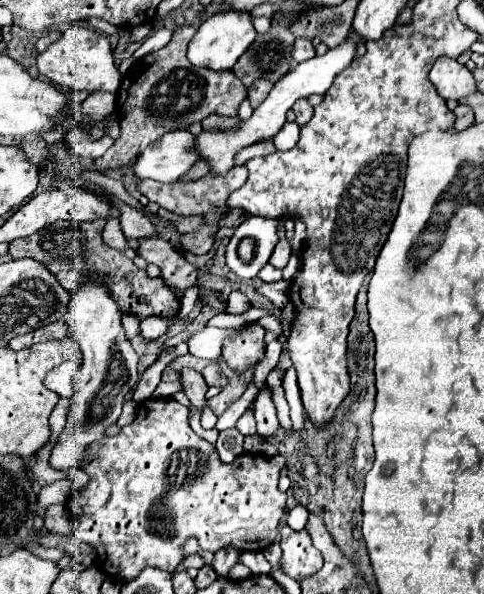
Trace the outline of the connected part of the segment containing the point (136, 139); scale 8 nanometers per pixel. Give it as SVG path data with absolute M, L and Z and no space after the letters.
M193 26L177 28L167 46L137 60L123 76L121 86L117 90L117 114L121 118L121 136L115 140L111 150L107 150L105 156L95 160L99 170L105 164L109 164L111 168L127 166L135 160L137 154L141 154L141 150L145 150L145 146L161 138L161 134L187 128L193 122L201 122L209 114L237 116L241 102L247 98L247 88L231 70L213 72L205 68L195 68L185 54L193 34Z

